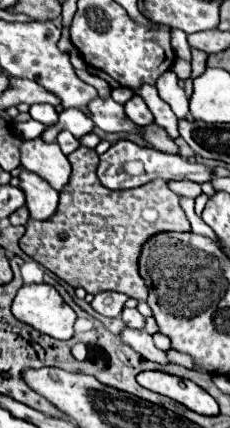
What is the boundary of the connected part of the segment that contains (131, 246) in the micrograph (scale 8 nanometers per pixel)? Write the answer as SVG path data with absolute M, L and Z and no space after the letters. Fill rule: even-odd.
M80 146L78 150L68 154L68 160L72 166L72 174L68 184L60 190L58 210L54 218L48 218L44 222L28 220L26 234L20 240L22 252L28 254L38 264L42 264L52 274L56 274L62 282L70 284L72 288L84 288L88 294L112 290L136 298L138 302L146 300L148 288L138 274L138 258L144 242L160 232L190 232L190 222L178 204L178 196L162 180L152 180L146 186L140 186L138 190L122 190L122 194L106 190L96 176L98 154L86 146ZM60 232L66 232L68 238L60 240L58 238Z

